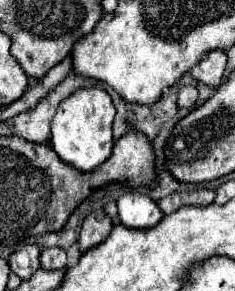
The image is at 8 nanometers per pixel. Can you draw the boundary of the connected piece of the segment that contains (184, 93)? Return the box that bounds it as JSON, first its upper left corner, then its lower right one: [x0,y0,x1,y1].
[178,86,198,108]

